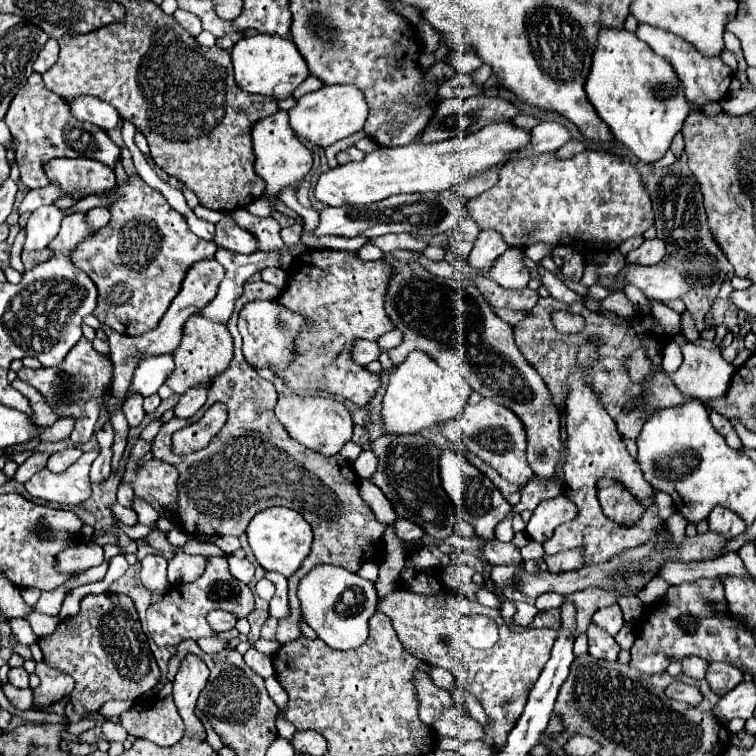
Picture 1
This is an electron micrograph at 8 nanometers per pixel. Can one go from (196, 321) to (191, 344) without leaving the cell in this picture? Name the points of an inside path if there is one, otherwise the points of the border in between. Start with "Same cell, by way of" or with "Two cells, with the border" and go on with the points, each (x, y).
Same cell, by way of (199, 334)

